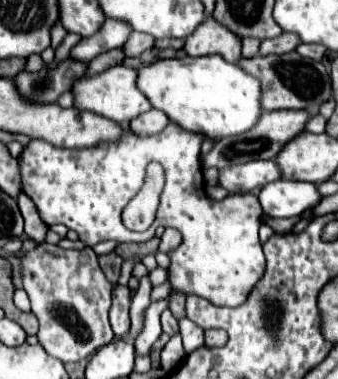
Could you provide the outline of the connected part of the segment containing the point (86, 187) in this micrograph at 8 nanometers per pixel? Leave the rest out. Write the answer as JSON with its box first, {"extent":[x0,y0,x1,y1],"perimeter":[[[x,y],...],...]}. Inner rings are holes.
{"extent":[23,124,265,306],"perimeter":[[[169,124],[163,132],[153,136],[131,136],[119,144],[107,144],[99,148],[89,150],[61,150],[53,144],[47,144],[43,140],[31,140],[29,148],[23,152],[23,192],[35,202],[41,220],[47,226],[53,224],[65,224],[69,230],[75,230],[79,238],[87,246],[95,246],[105,240],[115,242],[147,242],[153,238],[157,226],[173,226],[183,234],[183,242],[170,254],[169,282],[175,284],[177,290],[183,290],[185,294],[197,294],[217,306],[239,306],[245,302],[247,294],[255,286],[255,282],[261,278],[265,270],[265,256],[259,242],[259,226],[261,226],[261,204],[257,196],[253,194],[229,194],[225,200],[215,202],[205,196],[203,188],[203,176],[201,176],[201,160],[199,160],[199,148],[201,148],[199,134],[191,134],[177,124]],[[159,162],[165,170],[165,186],[163,196],[159,202],[155,228],[149,228],[145,232],[131,232],[121,222],[121,212],[127,206],[127,202],[143,188],[145,176],[147,176],[147,164]]]}

